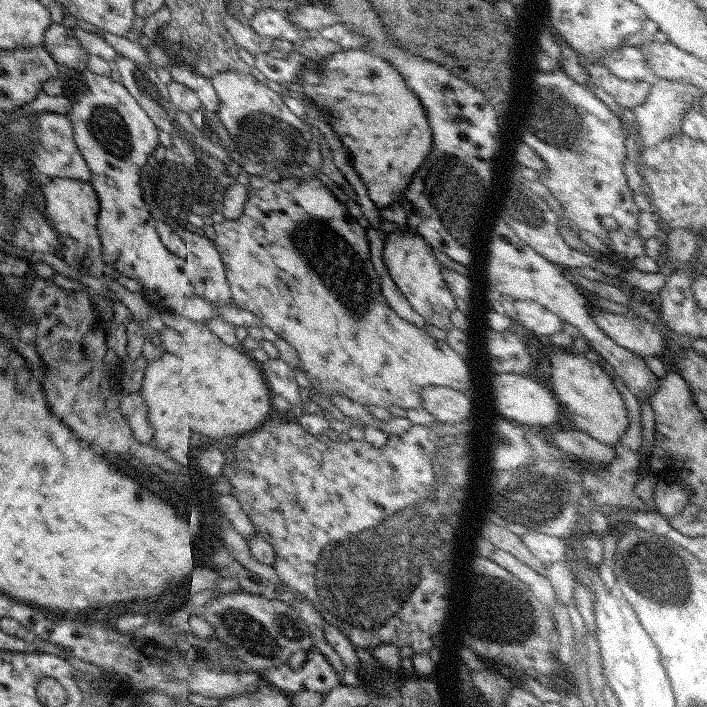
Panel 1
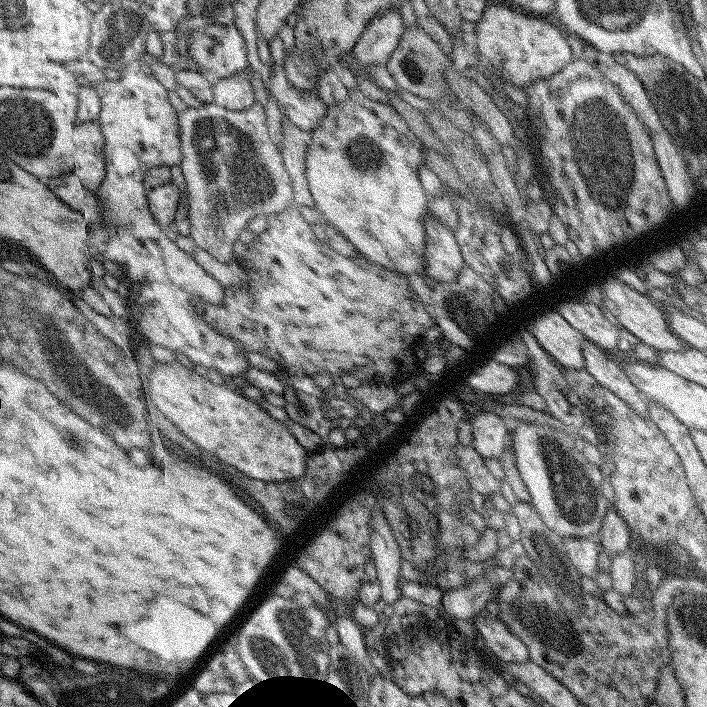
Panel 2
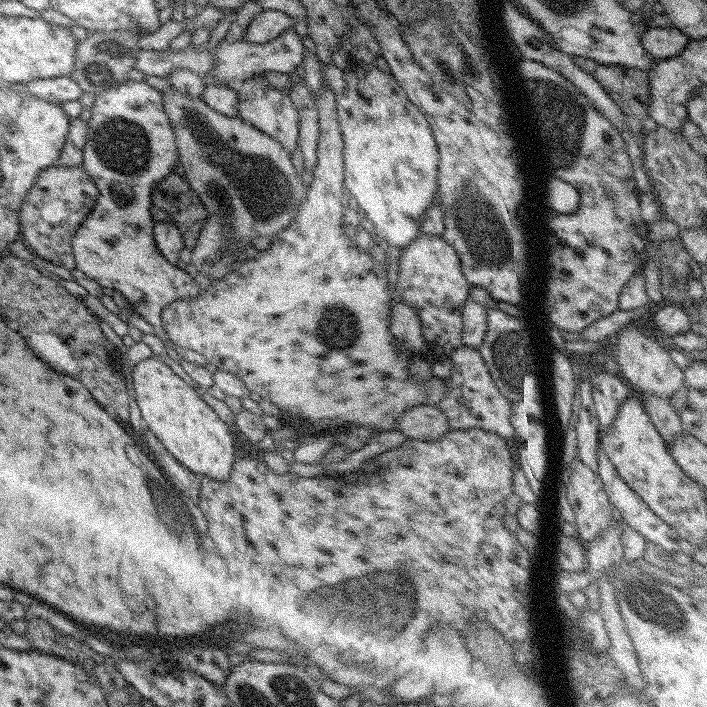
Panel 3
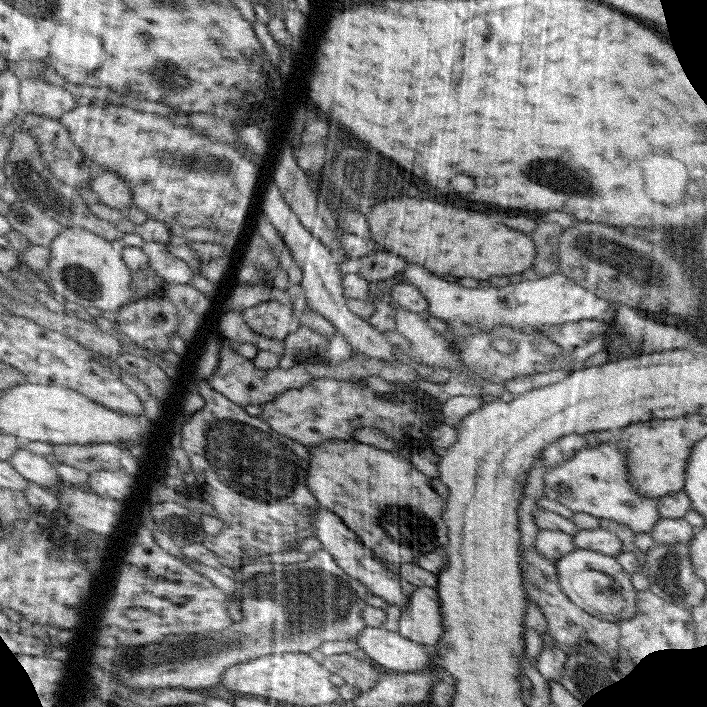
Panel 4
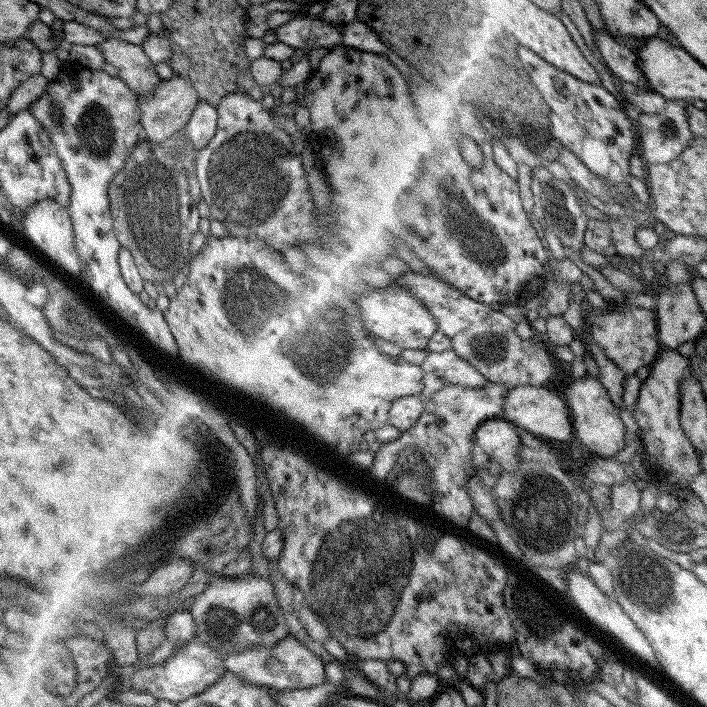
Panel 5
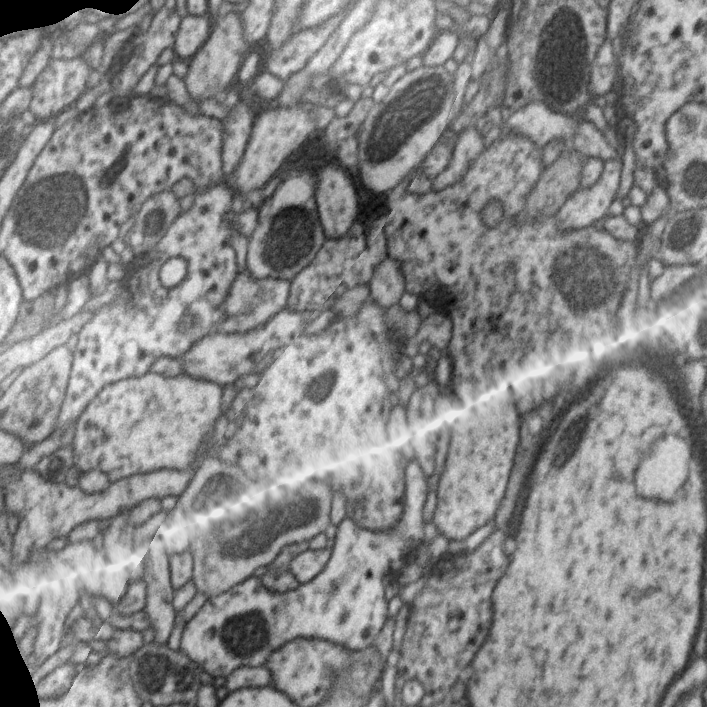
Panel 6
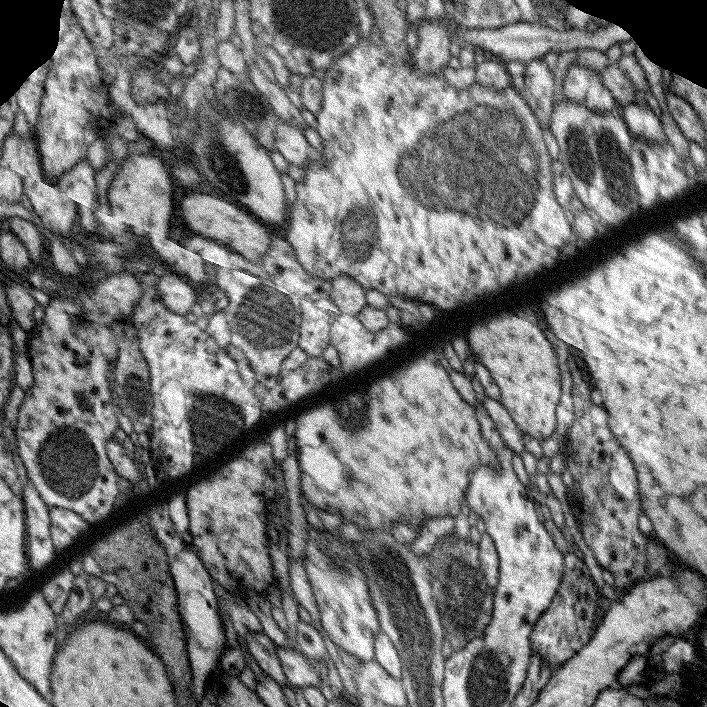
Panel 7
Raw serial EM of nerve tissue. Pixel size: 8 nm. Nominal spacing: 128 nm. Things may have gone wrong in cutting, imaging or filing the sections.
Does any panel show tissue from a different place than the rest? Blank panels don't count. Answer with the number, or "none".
none

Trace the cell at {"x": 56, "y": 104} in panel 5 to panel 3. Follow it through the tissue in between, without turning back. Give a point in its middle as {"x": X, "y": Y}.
{"x": 129, "y": 149}

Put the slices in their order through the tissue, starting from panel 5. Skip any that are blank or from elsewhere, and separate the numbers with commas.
5, 1, 7, 3, 6, 2, 4

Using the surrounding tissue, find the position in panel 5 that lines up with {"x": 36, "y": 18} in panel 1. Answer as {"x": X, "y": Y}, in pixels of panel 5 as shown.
{"x": 32, "y": 11}

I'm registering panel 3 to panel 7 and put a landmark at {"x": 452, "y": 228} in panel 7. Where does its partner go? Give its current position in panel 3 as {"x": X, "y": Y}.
{"x": 351, "y": 556}

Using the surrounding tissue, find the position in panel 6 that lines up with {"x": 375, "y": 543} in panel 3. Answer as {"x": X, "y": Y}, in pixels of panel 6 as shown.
{"x": 509, "y": 278}

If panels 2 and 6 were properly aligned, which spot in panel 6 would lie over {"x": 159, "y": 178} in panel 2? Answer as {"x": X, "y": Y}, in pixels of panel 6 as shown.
{"x": 282, "y": 577}

